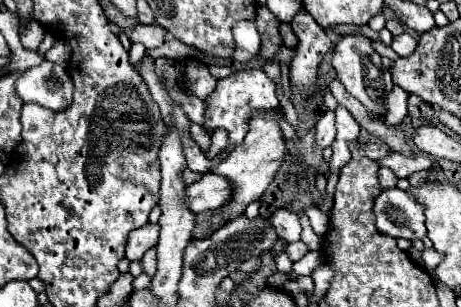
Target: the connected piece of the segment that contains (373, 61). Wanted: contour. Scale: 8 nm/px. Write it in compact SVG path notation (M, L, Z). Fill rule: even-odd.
M343 36L333 50L333 68L337 70L339 80L371 114L371 118L385 116L385 98L393 90L391 72L381 64L381 56L373 50L369 38L365 36Z

